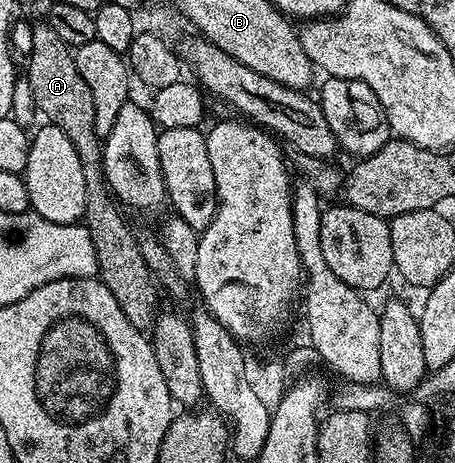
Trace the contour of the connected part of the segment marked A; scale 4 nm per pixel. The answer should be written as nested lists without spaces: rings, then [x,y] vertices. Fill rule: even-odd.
[[[46,20],[32,22],[32,49],[27,56],[26,84],[29,84],[38,112],[50,124],[65,132],[73,147],[77,147],[77,159],[85,171],[85,195],[87,206],[83,221],[93,239],[93,251],[97,251],[98,278],[113,291],[117,307],[125,311],[125,319],[140,331],[150,330],[155,324],[160,290],[146,266],[146,256],[141,253],[136,230],[127,226],[124,210],[113,203],[112,194],[103,177],[103,141],[94,131],[95,105],[93,93],[81,73],[77,71],[74,54]]]

